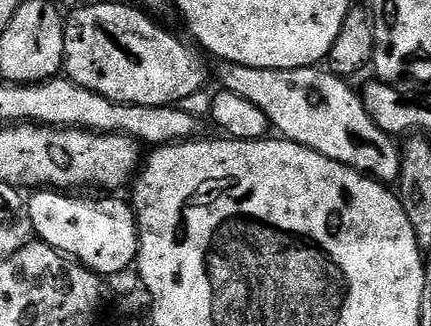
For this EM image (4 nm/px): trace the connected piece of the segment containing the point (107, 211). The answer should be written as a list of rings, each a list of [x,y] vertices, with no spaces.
[[[40,188],[35,191],[36,194],[33,198],[29,197],[26,202],[26,216],[32,221],[32,232],[33,235],[39,241],[44,242],[50,248],[54,248],[57,252],[62,255],[65,255],[77,262],[81,266],[86,267],[88,270],[93,270],[95,274],[101,276],[111,276],[114,274],[124,274],[128,272],[128,269],[131,271],[136,265],[136,256],[140,252],[140,225],[136,223],[136,211],[131,203],[131,201],[125,200],[124,202],[120,199],[120,196],[100,196],[104,198],[80,198],[84,196],[77,196],[72,192],[61,192],[55,188]]]

